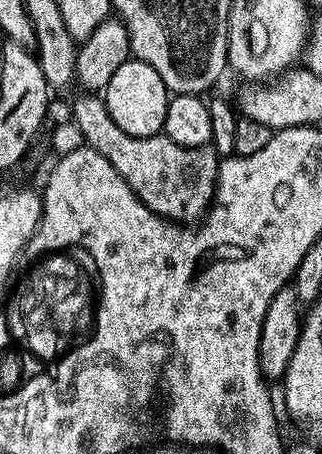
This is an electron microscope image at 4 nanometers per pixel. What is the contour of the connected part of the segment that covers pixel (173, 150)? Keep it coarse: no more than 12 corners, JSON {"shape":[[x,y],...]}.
{"shape":[[105,101],[72,102],[85,145],[152,213],[197,223],[220,155],[164,132],[132,136]]}

